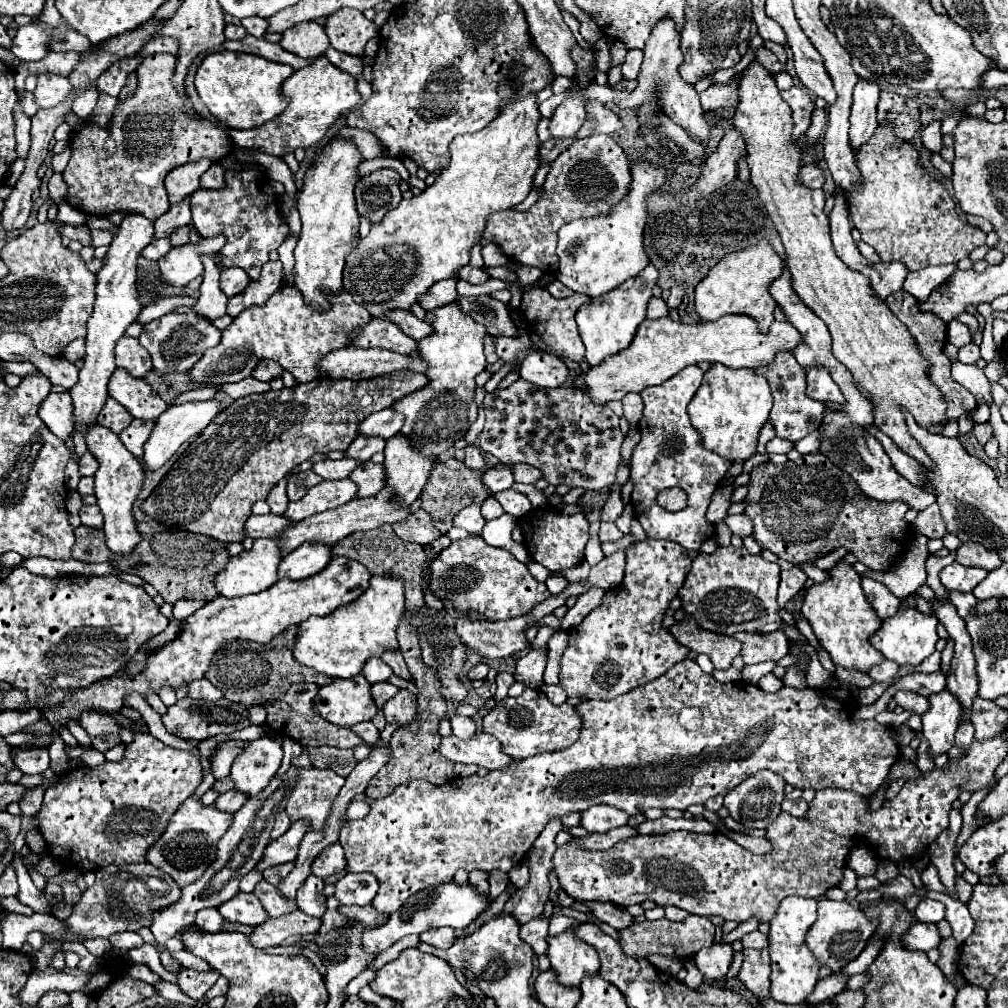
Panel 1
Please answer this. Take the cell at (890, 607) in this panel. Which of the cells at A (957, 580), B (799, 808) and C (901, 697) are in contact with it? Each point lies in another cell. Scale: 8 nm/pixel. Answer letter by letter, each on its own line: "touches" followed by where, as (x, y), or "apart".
A: apart
B: apart
C: apart

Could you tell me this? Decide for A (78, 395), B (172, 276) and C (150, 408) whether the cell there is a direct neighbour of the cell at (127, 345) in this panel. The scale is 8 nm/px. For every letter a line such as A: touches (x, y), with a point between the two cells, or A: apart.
A: touches (114, 350)
B: apart
C: touches (129, 373)

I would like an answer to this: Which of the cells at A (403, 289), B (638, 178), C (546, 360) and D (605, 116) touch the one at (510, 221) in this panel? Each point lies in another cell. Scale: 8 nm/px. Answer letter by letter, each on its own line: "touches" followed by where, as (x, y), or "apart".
A: touches (490, 215)
B: touches (590, 217)
C: apart
D: touches (593, 134)

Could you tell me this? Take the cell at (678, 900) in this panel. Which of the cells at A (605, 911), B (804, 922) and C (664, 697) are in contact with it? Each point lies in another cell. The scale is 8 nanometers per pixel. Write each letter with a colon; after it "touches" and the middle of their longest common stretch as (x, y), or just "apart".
A: touches (605, 902)
B: touches (791, 895)
C: touches (842, 790)

